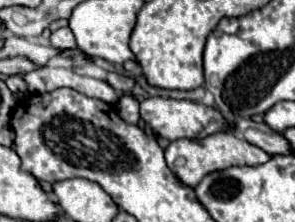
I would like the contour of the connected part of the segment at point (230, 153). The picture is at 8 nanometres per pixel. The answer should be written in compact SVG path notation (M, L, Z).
M233 131L213 133L211 137L203 137L203 139L171 141L163 151L165 151L165 161L167 161L169 169L187 187L195 187L207 173L227 169L231 165L261 165L261 163L269 161L269 155L263 149L247 143L243 137L235 137Z

